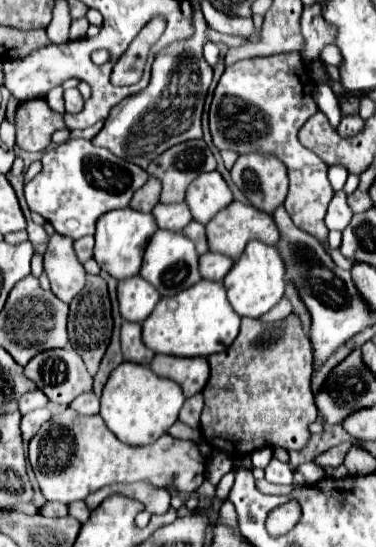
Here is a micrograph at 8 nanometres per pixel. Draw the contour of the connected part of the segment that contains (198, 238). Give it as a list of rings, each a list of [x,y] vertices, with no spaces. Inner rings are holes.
[[[191,221],[185,229],[183,229],[183,235],[189,237],[193,243],[195,243],[195,249],[199,255],[207,253],[209,251],[209,245],[207,245],[207,237],[205,237],[205,227],[197,221]]]

